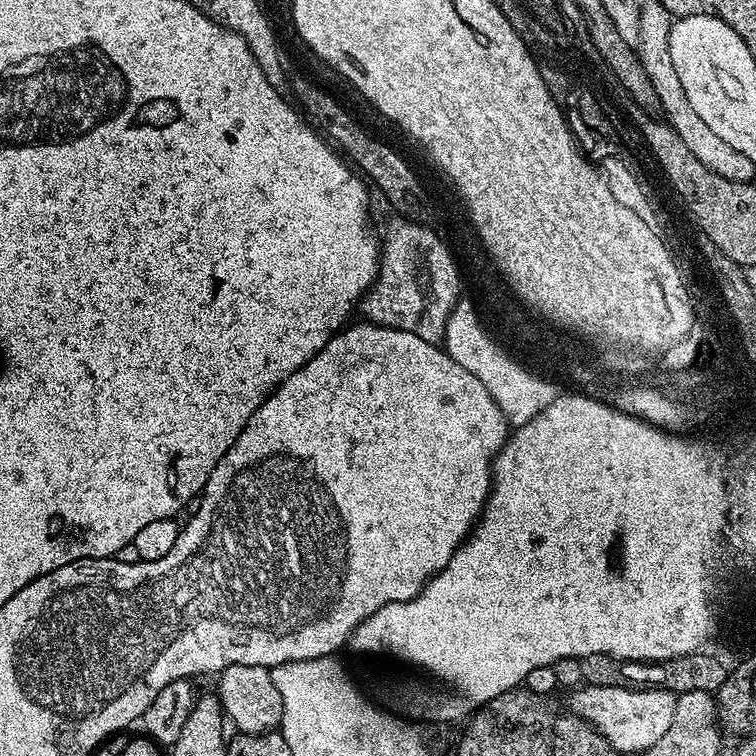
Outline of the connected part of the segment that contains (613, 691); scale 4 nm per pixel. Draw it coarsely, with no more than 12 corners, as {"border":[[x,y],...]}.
{"border":[[581,686],[567,711],[621,754],[643,754],[674,718],[659,686]]}

